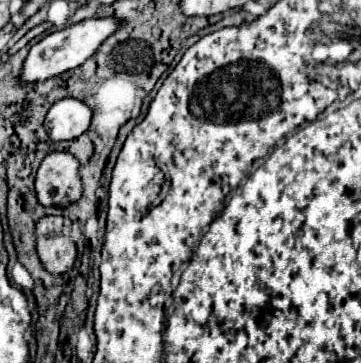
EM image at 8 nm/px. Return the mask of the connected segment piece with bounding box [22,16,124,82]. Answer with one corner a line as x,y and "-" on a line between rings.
112,16
110,18
88,18
88,20
82,20
78,24
64,28
60,32
48,34
46,38
42,38
38,44
34,44
30,48
30,54
28,54
28,58
24,62
24,70
22,70
22,82
42,82
52,76
58,76
66,70
82,66
100,48
100,44
108,36
112,36
122,24
124,24
124,20
112,18

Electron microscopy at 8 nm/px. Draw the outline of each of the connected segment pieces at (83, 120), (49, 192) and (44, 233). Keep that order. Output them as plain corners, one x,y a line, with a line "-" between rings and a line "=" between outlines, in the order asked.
76,98
58,100
46,114
44,128
52,140
72,140
90,126
92,110
=
68,152
48,154
36,174
36,196
42,206
66,208
82,196
78,160
=
44,216
36,224
38,256
50,274
64,274
74,268
76,244
70,238
72,220
64,216

